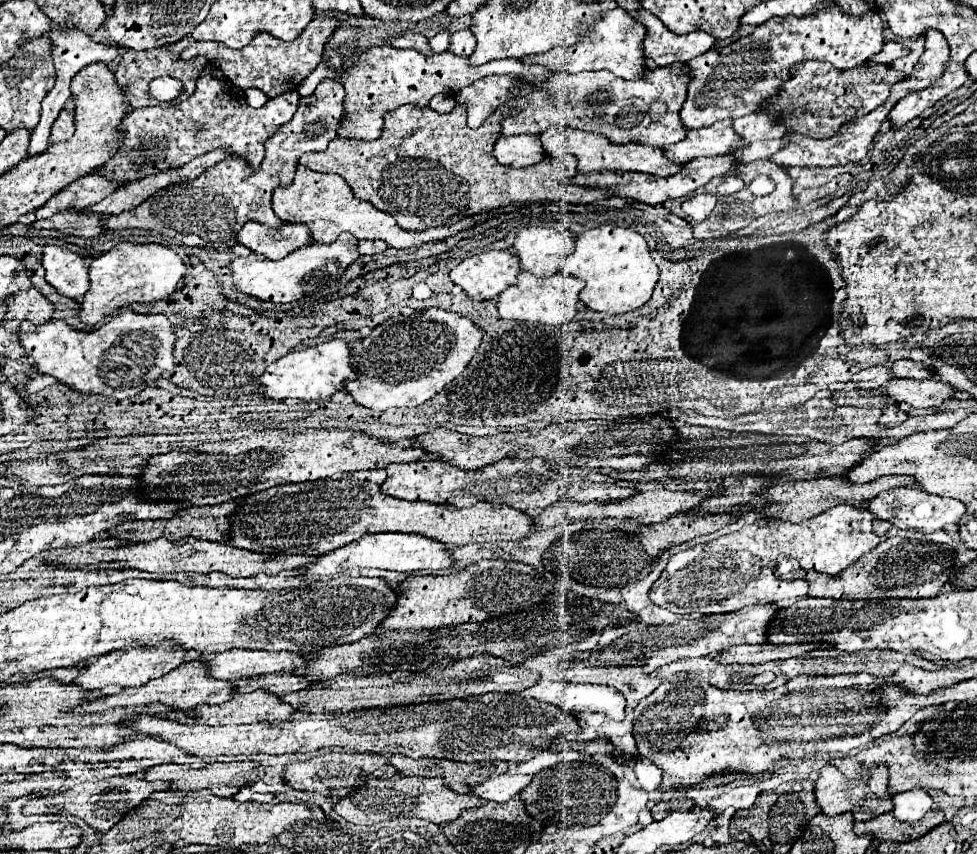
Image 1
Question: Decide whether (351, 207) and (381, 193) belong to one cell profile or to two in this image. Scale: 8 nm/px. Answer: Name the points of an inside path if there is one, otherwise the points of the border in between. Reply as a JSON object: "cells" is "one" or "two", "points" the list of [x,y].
{"cells":"two","points":[[300,165],[315,170],[315,172],[335,173],[342,176],[357,198],[370,202],[377,210],[386,212],[395,218]]}

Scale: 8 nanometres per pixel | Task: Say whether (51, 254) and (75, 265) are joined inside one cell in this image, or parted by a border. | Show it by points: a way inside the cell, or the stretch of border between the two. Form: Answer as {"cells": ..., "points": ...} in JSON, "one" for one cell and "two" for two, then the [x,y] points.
{"cells":"one","points":[[51,264],[71,271]]}

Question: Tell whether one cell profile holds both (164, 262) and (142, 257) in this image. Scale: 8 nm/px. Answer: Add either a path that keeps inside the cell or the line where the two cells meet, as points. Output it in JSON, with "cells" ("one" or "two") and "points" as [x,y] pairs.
{"cells":"one","points":[[153,260]]}

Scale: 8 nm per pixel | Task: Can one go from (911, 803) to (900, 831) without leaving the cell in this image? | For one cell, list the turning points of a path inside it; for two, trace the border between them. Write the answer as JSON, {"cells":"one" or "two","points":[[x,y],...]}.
{"cells":"two","points":[[892,812],[895,818],[903,822],[918,822],[927,812],[935,808]]}

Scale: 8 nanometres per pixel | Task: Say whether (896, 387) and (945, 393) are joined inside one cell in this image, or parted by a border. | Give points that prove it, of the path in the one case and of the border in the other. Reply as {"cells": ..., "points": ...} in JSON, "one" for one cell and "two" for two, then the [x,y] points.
{"cells":"one","points":[[927,391]]}

